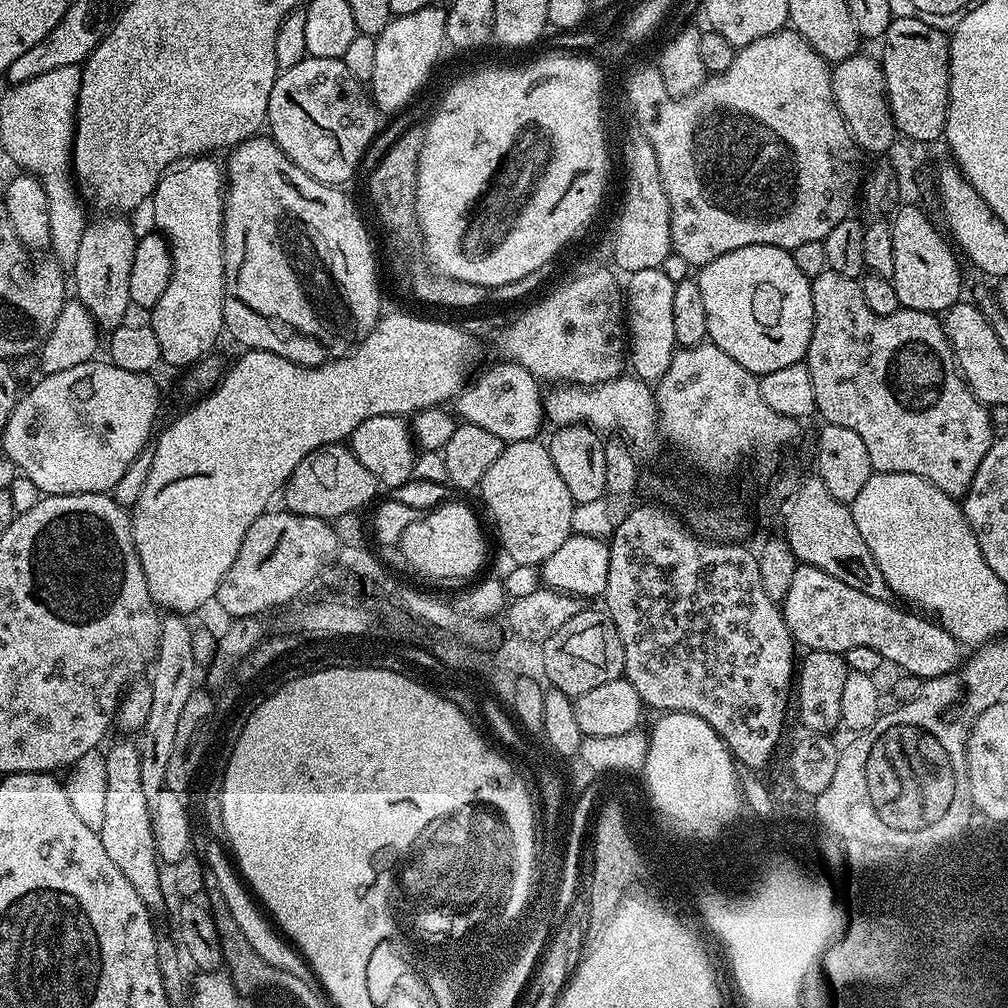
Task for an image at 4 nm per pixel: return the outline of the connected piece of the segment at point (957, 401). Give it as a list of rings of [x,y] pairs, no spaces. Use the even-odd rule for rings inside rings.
[[[826,271],[811,277],[814,326],[806,363],[814,385],[816,412],[824,424],[850,426],[870,453],[873,472],[918,474],[940,492],[962,498],[968,492],[978,465],[986,458],[994,439],[989,409],[968,389],[956,367],[941,317],[935,312],[899,308],[889,316],[879,316],[866,306],[860,280],[842,278]]]

